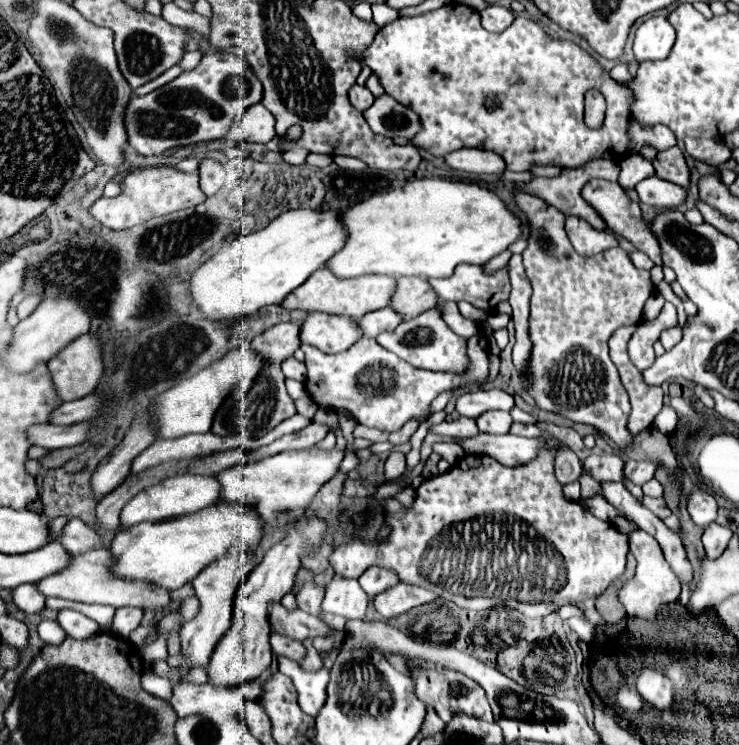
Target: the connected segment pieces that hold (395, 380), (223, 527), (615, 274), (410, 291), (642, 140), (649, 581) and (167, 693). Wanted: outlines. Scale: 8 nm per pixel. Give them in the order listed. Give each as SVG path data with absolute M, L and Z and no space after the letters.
M474 335L468 339L470 369L464 375L416 369L370 337L362 337L350 349L336 355L320 353L310 345L302 345L302 351L306 353L308 367L306 385L314 385L314 399L320 407L334 407L366 427L376 427L388 433L400 431L410 417L426 413L430 403L442 391L466 385L486 385L490 371L488 341L484 335Z
M212 505L188 517L176 517L160 523L140 523L122 529L110 543L112 573L124 581L142 581L166 591L180 589L192 581L210 561L222 557L228 545L238 543L246 551L254 551L260 541L260 521L252 509L244 505Z
M514 191L514 201L528 219L530 235L528 235L528 247L524 249L522 257L524 257L526 275L534 289L530 301L530 327L528 327L532 353L526 371L522 373L522 385L532 395L538 409L558 413L576 423L588 423L604 431L620 449L632 447L634 435L628 431L630 399L620 383L616 365L610 361L608 339L616 329L640 323L644 301L650 297L654 289L650 273L636 269L630 255L622 247L606 249L594 257L578 255L564 231L564 215L554 205L526 191Z
M398 277L396 289L390 299L390 307L404 319L414 319L416 315L432 309L438 303L438 295L432 291L426 279L420 277Z
M630 121L630 135L632 135L632 153L638 153L640 145L656 145L656 149L664 151L676 145L674 133L664 125L654 125L654 129L640 129L636 121Z
M639 529L629 535L629 551L637 561L634 579L626 583L626 587L620 589L618 597L624 603L628 617L648 617L650 613L656 613L662 603L678 601L681 594L681 585L676 579L674 571L670 569L659 543L646 533Z
M146 671L142 675L142 689L146 689L146 693L150 693L162 701L172 699L172 683L166 677L160 677L152 671Z

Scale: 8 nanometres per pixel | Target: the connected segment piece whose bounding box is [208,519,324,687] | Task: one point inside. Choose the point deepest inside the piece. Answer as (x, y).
(243, 654)

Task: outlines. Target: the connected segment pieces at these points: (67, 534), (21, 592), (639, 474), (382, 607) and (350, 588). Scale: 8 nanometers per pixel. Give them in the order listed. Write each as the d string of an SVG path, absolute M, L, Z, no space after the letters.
M70 519L66 523L66 527L62 529L62 535L60 535L58 541L72 555L72 553L84 553L88 549L94 549L98 545L100 537L96 535L94 529L84 525L84 521Z
M20 585L12 591L12 601L24 613L40 613L44 609L46 597L42 593L36 593L32 585Z
M628 459L624 463L624 477L632 481L634 485L642 485L644 481L650 481L656 473L656 465L652 461L634 461Z
M400 581L392 589L378 593L374 597L374 607L382 617L392 619L392 617L398 617L402 613L408 613L410 609L414 609L418 605L430 603L432 599L436 599L434 591L428 591L428 589Z
M332 577L332 581L326 587L322 609L326 613L342 615L346 619L364 619L368 603L370 599L364 593L364 589L360 589L358 579Z

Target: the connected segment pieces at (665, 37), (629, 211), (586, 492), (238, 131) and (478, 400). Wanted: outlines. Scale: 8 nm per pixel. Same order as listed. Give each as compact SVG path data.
M650 17L646 19L634 35L634 57L638 63L666 59L674 45L674 27L666 17Z
M592 179L584 185L582 189L582 197L592 203L592 207L604 217L608 229L612 229L616 235L628 239L638 251L644 251L656 265L662 265L662 249L660 243L656 239L656 235L650 229L650 221L644 221L642 211L638 207L638 203L630 201L624 193L624 189L618 183L610 183L610 181L602 181L602 179Z
M586 471L580 477L580 483L582 483L582 497L590 497L590 495L598 495L600 493L600 485L592 477L588 477Z
M256 103L252 107L248 107L242 113L242 117L238 117L232 123L224 141L228 145L232 145L234 141L248 141L248 143L264 143L266 145L276 135L274 123L276 121L274 121L272 113L264 105Z
M478 389L472 393L462 393L456 401L456 413L464 417L472 417L472 419L476 419L478 415L490 409L510 411L512 407L514 407L512 395L500 389Z

